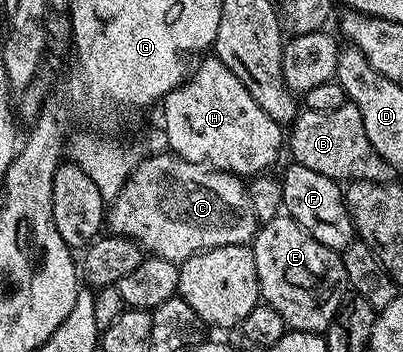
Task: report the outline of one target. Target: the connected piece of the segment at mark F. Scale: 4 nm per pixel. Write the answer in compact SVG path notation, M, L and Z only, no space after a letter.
M290 164L286 175L281 175L282 205L285 213L300 224L324 248L343 251L355 241L354 221L346 207L346 196L343 187L328 176L320 176L320 172L312 172L312 168L304 168L297 164Z

